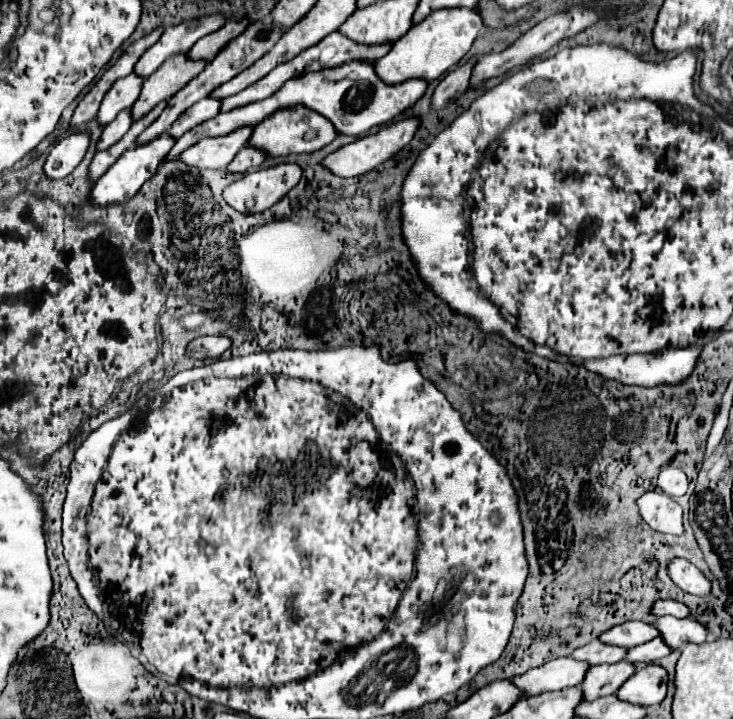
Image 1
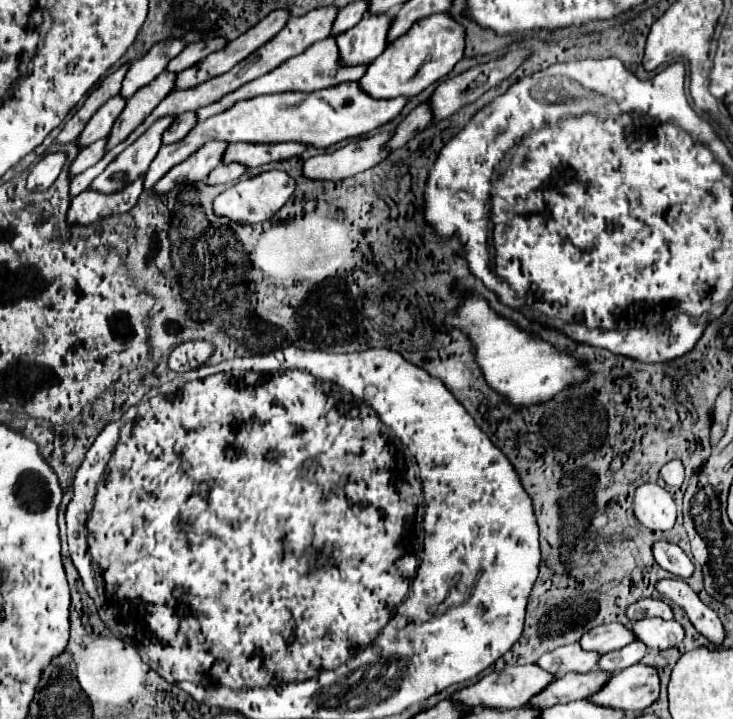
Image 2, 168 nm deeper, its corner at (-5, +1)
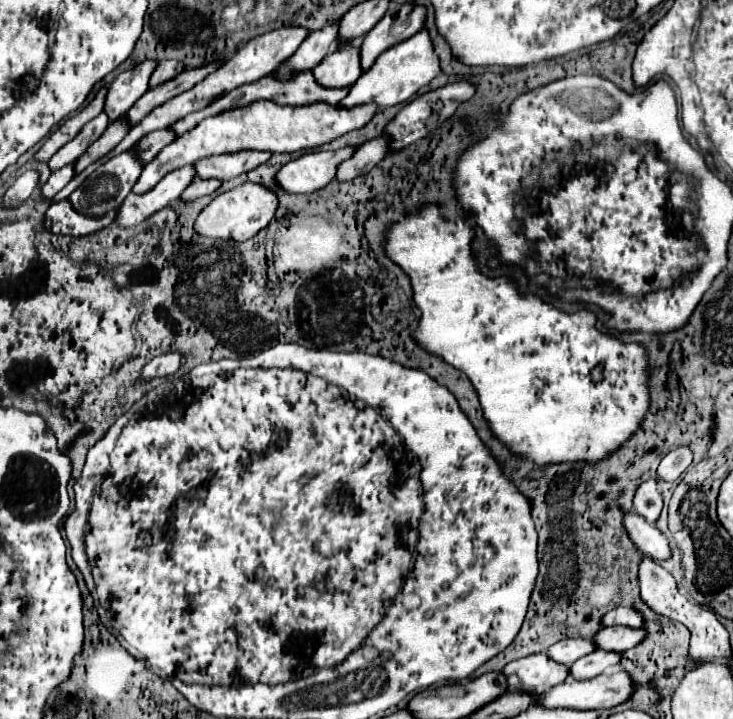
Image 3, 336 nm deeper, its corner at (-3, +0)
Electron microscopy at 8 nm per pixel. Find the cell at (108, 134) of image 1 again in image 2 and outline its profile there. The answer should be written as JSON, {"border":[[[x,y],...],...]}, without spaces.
{"border":[[[101,138],[95,144],[89,144],[87,148],[83,148],[77,156],[77,160],[71,164],[71,174],[77,176],[79,172],[85,172],[89,166],[93,166],[95,162],[99,162],[105,156],[105,146],[107,146],[109,138]]]}

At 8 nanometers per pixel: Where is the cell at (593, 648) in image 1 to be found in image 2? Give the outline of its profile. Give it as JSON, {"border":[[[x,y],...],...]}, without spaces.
{"border":[[[569,644],[563,648],[553,650],[551,654],[545,654],[539,658],[539,666],[555,676],[567,674],[567,672],[589,672],[595,670],[599,664],[599,654],[583,650],[581,644]]]}

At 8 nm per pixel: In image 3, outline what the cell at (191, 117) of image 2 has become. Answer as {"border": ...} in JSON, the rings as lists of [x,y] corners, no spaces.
{"border":[[[161,129],[161,131],[153,131],[153,133],[145,135],[133,149],[135,149],[139,161],[145,165],[145,163],[149,163],[163,147],[167,147],[173,139],[175,139],[175,135],[173,135],[171,129]]]}

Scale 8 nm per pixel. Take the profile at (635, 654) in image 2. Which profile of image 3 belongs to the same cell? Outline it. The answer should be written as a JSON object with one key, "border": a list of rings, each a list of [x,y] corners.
{"border":[[[593,651],[589,655],[583,655],[569,667],[569,675],[573,679],[591,679],[593,675],[599,675],[607,667],[615,667],[619,659],[619,653],[607,653],[607,651]]]}

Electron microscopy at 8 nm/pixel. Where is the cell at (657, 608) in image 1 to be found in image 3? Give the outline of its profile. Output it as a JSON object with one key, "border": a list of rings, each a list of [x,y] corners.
{"border":[[[615,607],[607,615],[601,617],[601,625],[623,625],[623,627],[639,627],[643,623],[641,613],[631,607]]]}

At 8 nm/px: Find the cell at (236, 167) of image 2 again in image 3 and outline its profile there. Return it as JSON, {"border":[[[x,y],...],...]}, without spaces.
{"border":[[[195,179],[195,181],[183,191],[181,201],[183,201],[183,203],[189,203],[189,201],[193,201],[193,199],[197,199],[197,197],[209,195],[209,193],[213,193],[219,185],[221,185],[221,181],[217,181],[217,179],[209,179],[209,181]]]}

